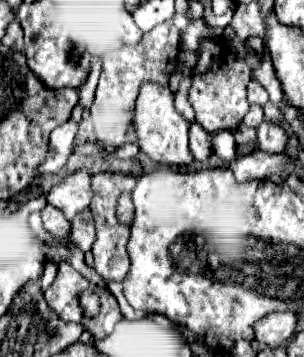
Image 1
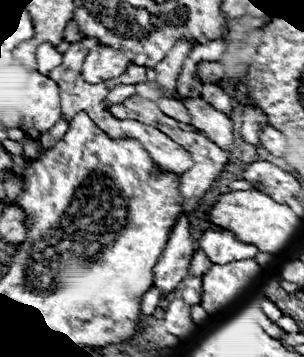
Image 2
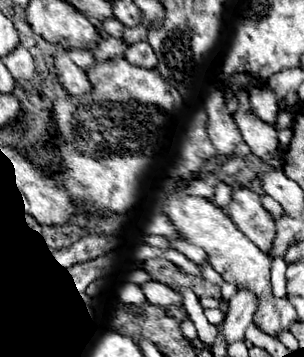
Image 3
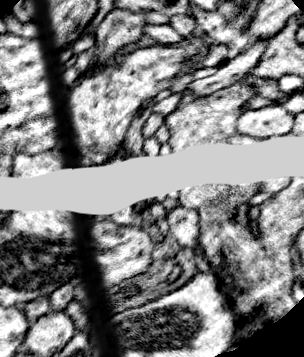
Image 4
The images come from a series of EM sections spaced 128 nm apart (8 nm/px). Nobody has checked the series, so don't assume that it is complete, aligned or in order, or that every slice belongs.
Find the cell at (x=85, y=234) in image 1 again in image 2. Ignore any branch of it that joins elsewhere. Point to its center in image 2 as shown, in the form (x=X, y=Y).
(x=175, y=109)

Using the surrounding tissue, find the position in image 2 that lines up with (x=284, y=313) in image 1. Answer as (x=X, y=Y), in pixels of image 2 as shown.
(x=3, y=253)

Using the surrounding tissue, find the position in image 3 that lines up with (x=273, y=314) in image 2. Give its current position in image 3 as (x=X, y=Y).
(x=155, y=337)

